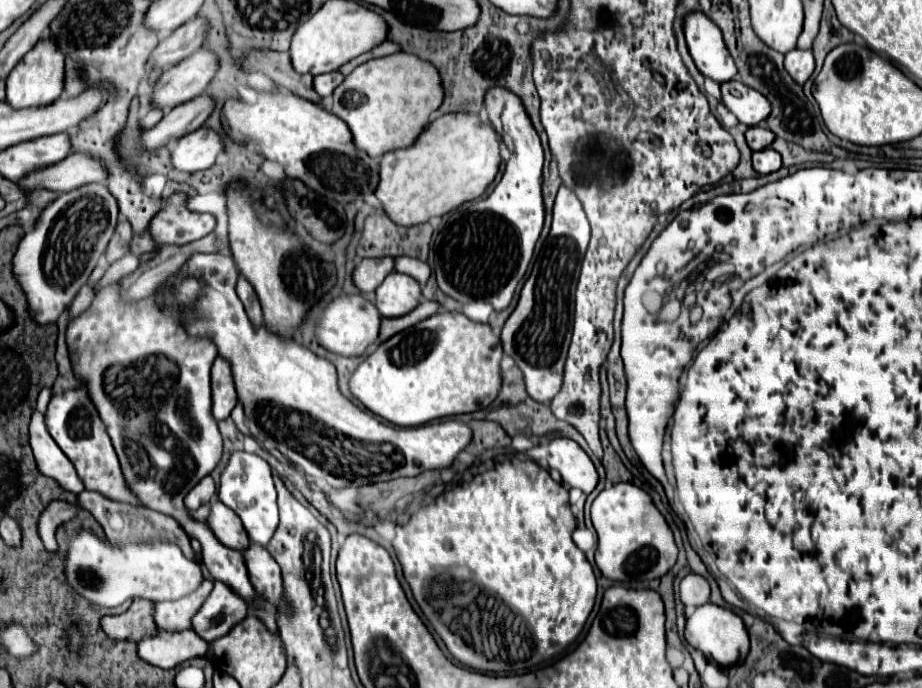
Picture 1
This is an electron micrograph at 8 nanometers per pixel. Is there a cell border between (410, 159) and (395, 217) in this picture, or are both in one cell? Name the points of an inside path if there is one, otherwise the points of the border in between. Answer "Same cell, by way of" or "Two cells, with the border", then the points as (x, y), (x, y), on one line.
Same cell, by way of (400, 188)

